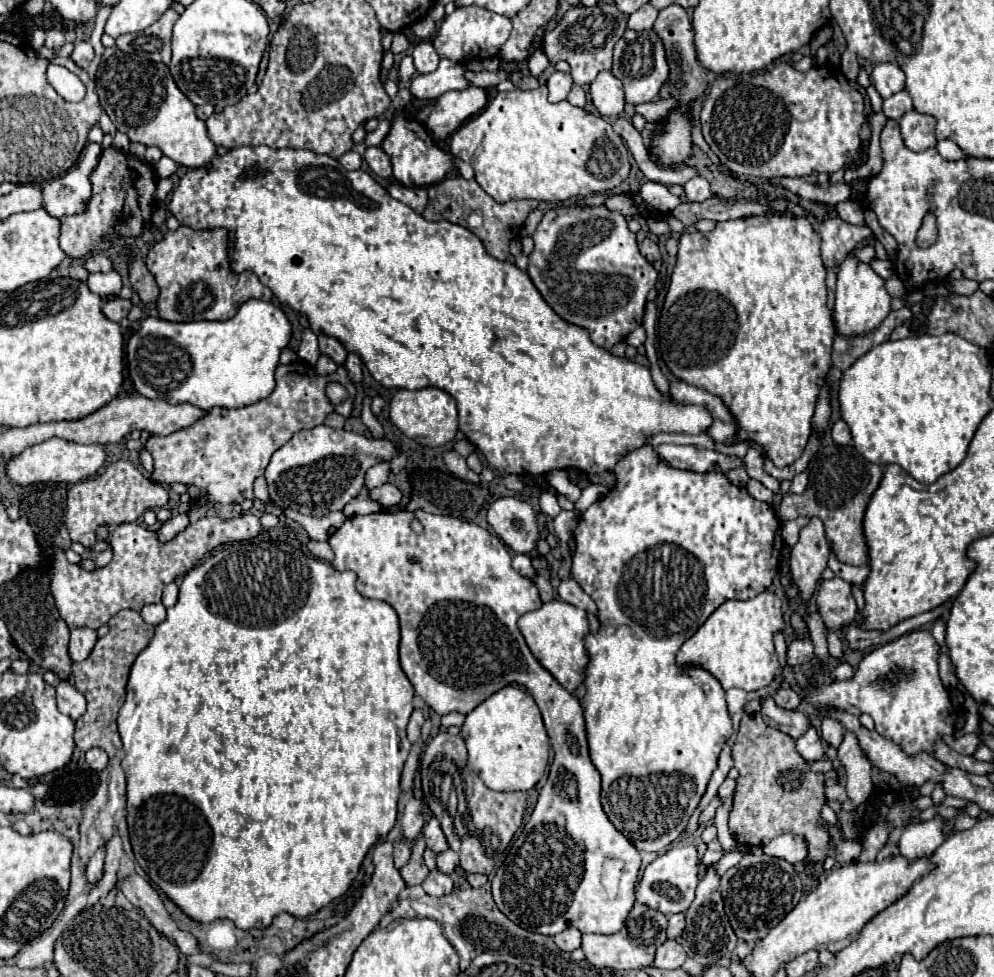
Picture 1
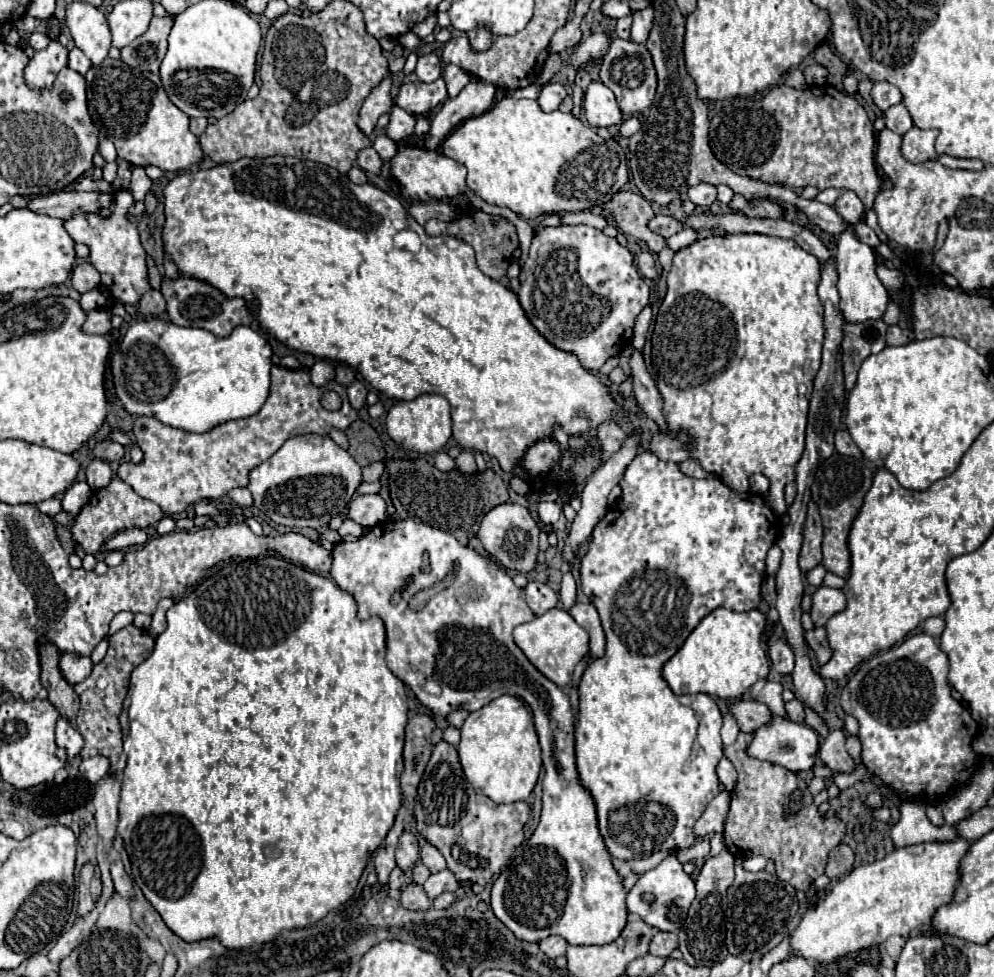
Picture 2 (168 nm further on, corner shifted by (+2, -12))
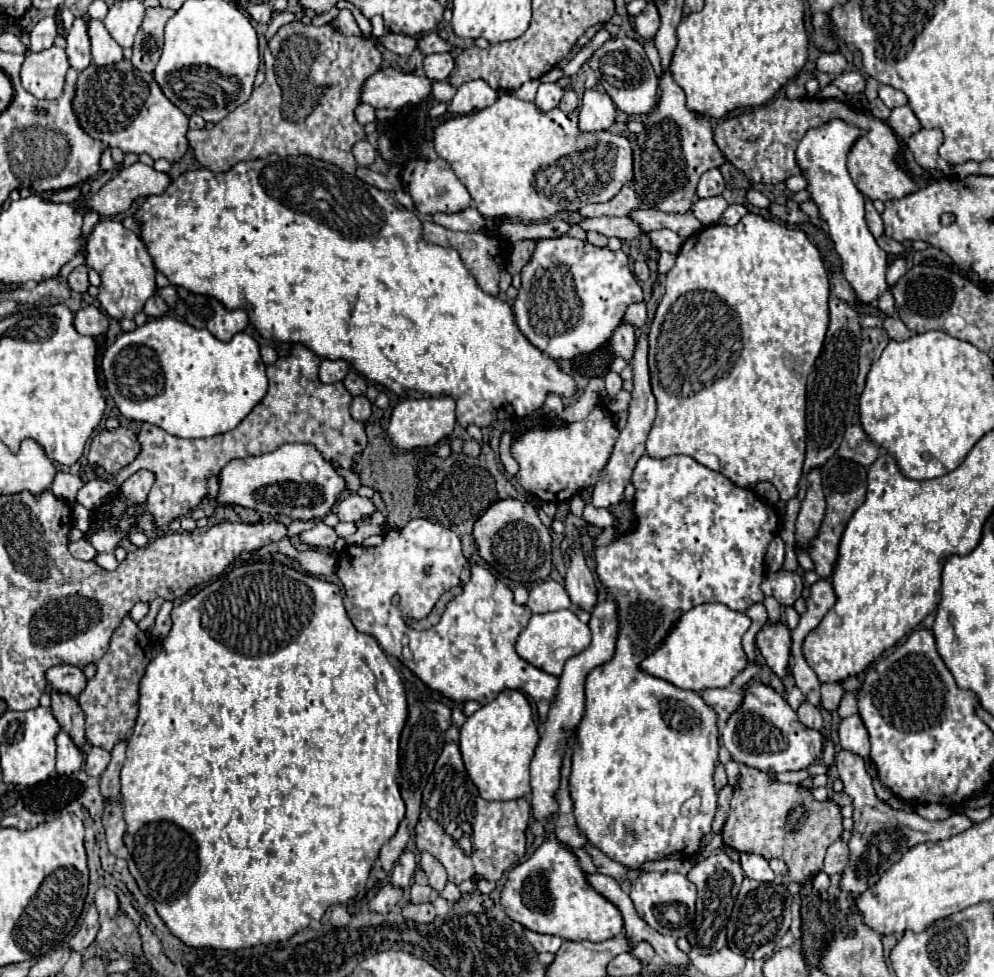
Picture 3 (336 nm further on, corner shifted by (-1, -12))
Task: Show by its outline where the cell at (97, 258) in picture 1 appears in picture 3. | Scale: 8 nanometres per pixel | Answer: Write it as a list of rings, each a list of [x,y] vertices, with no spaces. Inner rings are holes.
[[[86,265],[76,267],[76,269],[68,275],[68,285],[70,285],[70,289],[76,291],[76,293],[86,293],[88,287],[90,287],[90,281],[88,281],[88,267],[86,267]]]

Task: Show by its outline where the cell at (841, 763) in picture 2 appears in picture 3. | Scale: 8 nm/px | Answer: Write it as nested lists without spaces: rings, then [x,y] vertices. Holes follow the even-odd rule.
[[[840,749],[836,753],[836,771],[838,777],[844,783],[844,791],[852,797],[854,801],[854,837],[848,841],[850,845],[850,863],[840,879],[840,889],[850,891],[850,893],[862,893],[866,887],[874,885],[878,877],[892,865],[896,863],[910,847],[926,841],[940,841],[948,839],[952,835],[958,835],[972,825],[976,825],[970,817],[964,813],[954,813],[952,817],[944,821],[926,821],[918,813],[906,813],[906,811],[894,811],[890,809],[884,801],[880,801],[872,789],[872,779],[864,769],[862,757]]]

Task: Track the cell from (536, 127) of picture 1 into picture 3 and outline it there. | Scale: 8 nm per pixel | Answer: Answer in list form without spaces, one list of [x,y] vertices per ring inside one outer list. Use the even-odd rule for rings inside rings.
[[[510,93],[502,95],[494,105],[482,111],[444,121],[434,131],[434,145],[438,155],[454,169],[472,195],[476,209],[486,217],[542,221],[560,211],[578,211],[588,203],[606,203],[632,181],[632,149],[626,137],[608,131],[584,133],[578,129],[576,113],[564,113],[558,107],[544,113],[536,103],[522,101]],[[576,153],[580,153],[578,159],[574,157]],[[560,161],[564,163],[562,167]]]

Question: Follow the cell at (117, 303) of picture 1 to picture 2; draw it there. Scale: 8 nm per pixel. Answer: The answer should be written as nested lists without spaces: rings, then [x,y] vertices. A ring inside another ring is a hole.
[[[95,309],[87,313],[87,319],[81,327],[83,333],[97,333],[97,335],[107,335],[111,331],[111,315],[105,309]]]

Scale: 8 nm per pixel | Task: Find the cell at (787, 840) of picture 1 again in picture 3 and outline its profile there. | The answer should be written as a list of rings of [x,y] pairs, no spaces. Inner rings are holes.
[[[742,855],[742,857],[740,857],[740,865],[742,865],[742,871],[744,871],[748,877],[762,879],[762,881],[770,881],[770,879],[774,877],[772,869],[768,867],[768,861],[764,861],[762,857]]]

